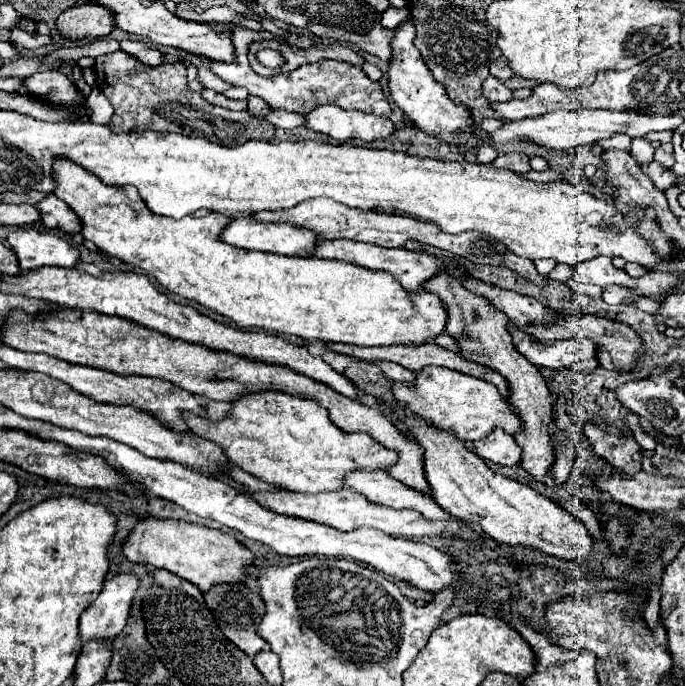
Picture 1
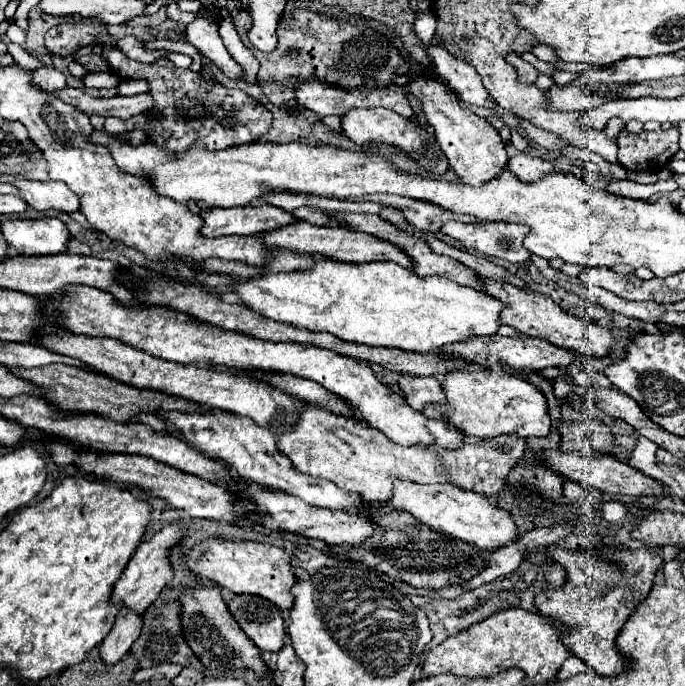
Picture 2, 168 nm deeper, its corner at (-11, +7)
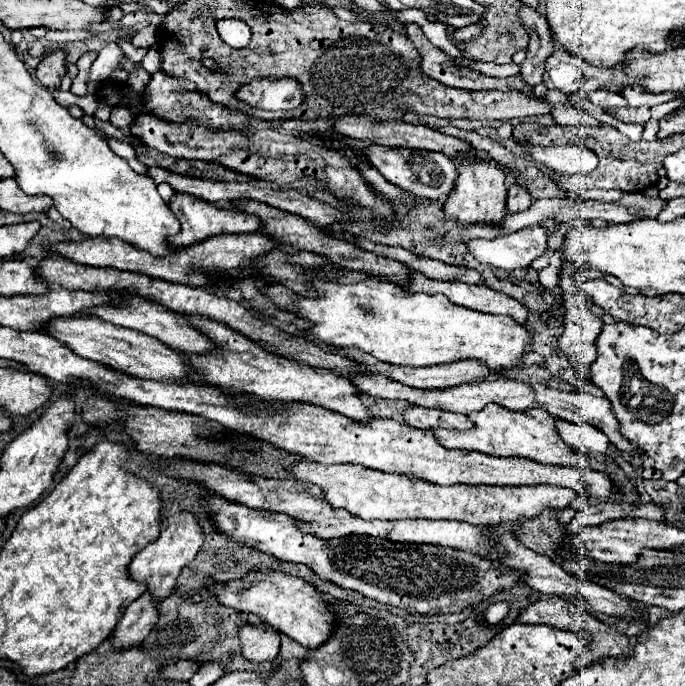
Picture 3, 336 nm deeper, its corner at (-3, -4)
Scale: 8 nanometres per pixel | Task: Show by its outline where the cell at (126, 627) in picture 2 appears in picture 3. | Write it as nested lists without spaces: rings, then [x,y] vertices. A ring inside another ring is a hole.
[[[144,592],[132,606],[126,608],[122,620],[118,622],[112,638],[112,644],[116,644],[114,648],[126,650],[140,644],[148,636],[156,620],[158,620],[156,598],[150,592]]]

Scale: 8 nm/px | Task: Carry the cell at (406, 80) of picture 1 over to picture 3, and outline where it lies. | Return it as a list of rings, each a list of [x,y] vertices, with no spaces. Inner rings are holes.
[[[472,160],[472,162],[458,162],[458,178],[452,194],[444,204],[446,220],[454,220],[458,224],[492,224],[500,226],[502,218],[506,216],[506,174],[500,166],[486,162],[486,160]]]

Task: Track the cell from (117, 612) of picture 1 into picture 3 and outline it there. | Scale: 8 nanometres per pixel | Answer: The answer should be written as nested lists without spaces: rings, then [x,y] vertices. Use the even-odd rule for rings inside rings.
[[[178,512],[166,520],[160,536],[134,556],[134,560],[130,564],[130,574],[136,576],[138,582],[148,584],[148,592],[154,594],[158,600],[162,600],[168,594],[172,594],[182,568],[188,566],[196,558],[202,544],[204,544],[204,532],[202,532],[196,516],[192,512]]]

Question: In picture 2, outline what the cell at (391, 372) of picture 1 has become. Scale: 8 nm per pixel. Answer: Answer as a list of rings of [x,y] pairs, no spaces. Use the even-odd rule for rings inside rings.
[[[400,375],[398,385],[412,409],[422,411],[426,403],[444,403],[444,391],[436,377],[408,377]]]

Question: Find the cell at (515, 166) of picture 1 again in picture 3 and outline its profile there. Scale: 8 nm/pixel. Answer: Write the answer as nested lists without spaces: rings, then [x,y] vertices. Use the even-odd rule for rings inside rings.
[[[512,184],[508,188],[508,200],[506,200],[506,208],[510,214],[516,214],[516,212],[522,212],[522,210],[528,210],[532,204],[532,196],[528,194],[528,190],[524,190],[522,186],[518,184]]]

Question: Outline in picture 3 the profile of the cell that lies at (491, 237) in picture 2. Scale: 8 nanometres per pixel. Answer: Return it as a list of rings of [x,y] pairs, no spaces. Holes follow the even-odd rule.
[[[528,226],[494,240],[470,240],[470,252],[486,264],[504,270],[528,268],[532,260],[542,256],[548,248],[546,228]]]

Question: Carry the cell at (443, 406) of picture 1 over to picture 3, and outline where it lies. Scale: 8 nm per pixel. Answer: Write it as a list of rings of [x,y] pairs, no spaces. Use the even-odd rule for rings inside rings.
[[[488,404],[488,408],[480,412],[472,412],[468,414],[468,418],[474,422],[472,430],[458,432],[458,430],[436,428],[434,434],[438,442],[450,450],[462,450],[462,452],[476,450],[490,456],[528,458],[548,466],[580,466],[578,460],[582,458],[582,454],[560,438],[556,430],[556,418],[548,416],[548,412],[540,408],[528,412],[510,412],[506,408],[498,408],[498,404]]]

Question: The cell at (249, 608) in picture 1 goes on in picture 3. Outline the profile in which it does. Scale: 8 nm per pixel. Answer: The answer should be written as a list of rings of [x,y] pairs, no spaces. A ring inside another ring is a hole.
[[[246,624],[240,628],[240,640],[242,640],[244,658],[250,662],[274,660],[280,652],[278,632],[260,630],[258,626],[252,626],[252,624]]]

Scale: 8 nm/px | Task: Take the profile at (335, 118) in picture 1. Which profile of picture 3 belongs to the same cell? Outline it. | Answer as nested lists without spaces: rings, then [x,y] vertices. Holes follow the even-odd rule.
[[[370,146],[366,148],[368,162],[394,186],[418,196],[418,198],[428,198],[432,202],[446,198],[456,180],[456,164],[446,158],[444,154],[438,152],[428,152],[428,150],[408,150],[408,148],[394,148],[394,150],[380,150],[380,146]]]

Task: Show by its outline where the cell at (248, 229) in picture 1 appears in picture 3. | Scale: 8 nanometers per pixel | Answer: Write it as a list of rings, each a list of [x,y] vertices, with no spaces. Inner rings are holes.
[[[174,194],[168,202],[168,208],[176,214],[178,222],[180,222],[180,232],[176,236],[170,236],[168,242],[172,246],[190,246],[190,244],[196,244],[196,242],[202,242],[206,240],[208,236],[216,236],[216,234],[240,234],[240,232],[256,232],[262,228],[260,220],[256,216],[250,216],[250,214],[244,214],[244,212],[238,212],[234,208],[230,210],[224,210],[224,208],[216,208],[212,204],[206,204],[204,200],[200,198],[194,198],[190,194]]]

